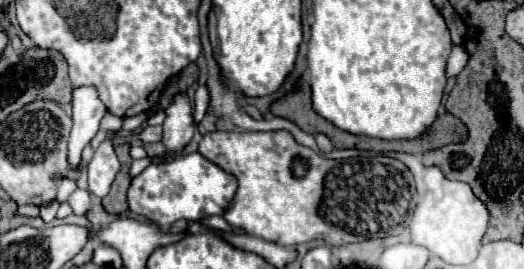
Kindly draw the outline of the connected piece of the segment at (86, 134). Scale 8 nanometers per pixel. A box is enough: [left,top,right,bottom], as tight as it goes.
[69,85,107,167]

